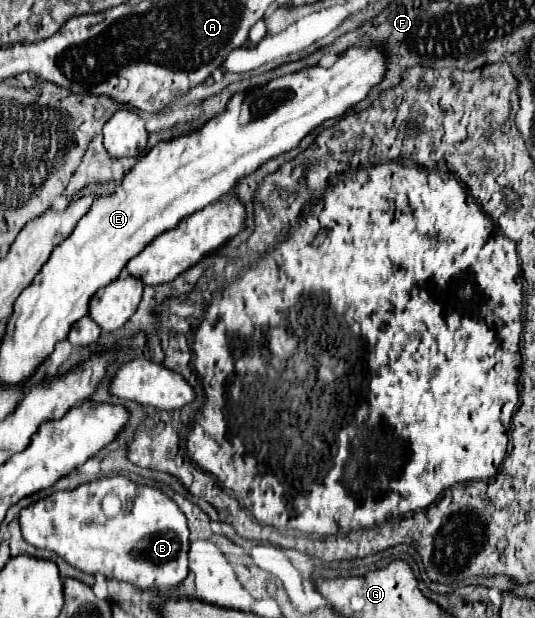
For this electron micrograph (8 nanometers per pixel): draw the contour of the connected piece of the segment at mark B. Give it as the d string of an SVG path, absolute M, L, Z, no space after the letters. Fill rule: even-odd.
M124 476L114 478L98 478L86 484L80 484L72 490L60 490L54 492L48 498L42 498L20 512L20 528L22 536L28 544L36 548L46 548L56 552L60 558L64 558L70 566L96 574L102 572L106 578L116 578L130 582L142 590L148 588L174 588L178 586L186 574L188 574L188 526L186 516L180 512L176 502L172 502L164 492L152 486L140 486L140 494L132 490L132 482ZM108 492L116 492L122 500L122 512L116 518L108 518L102 512L102 498Z

